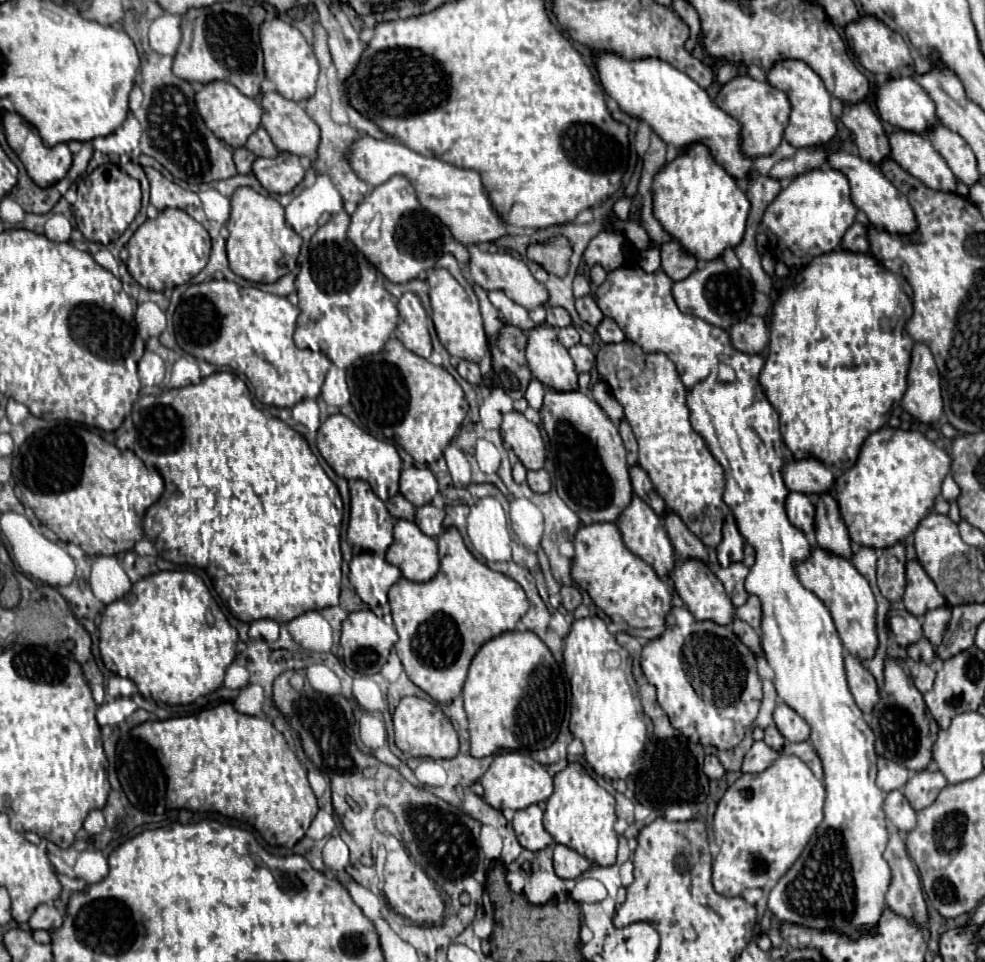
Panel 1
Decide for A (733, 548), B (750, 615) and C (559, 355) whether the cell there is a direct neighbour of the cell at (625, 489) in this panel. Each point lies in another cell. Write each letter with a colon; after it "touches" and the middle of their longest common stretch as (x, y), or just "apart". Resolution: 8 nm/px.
A: apart
B: apart
C: touches (561, 391)

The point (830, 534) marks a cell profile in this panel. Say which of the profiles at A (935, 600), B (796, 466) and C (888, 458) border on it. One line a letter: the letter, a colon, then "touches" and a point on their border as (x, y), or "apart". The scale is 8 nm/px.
A: apart
B: touches (821, 493)
C: touches (843, 520)

